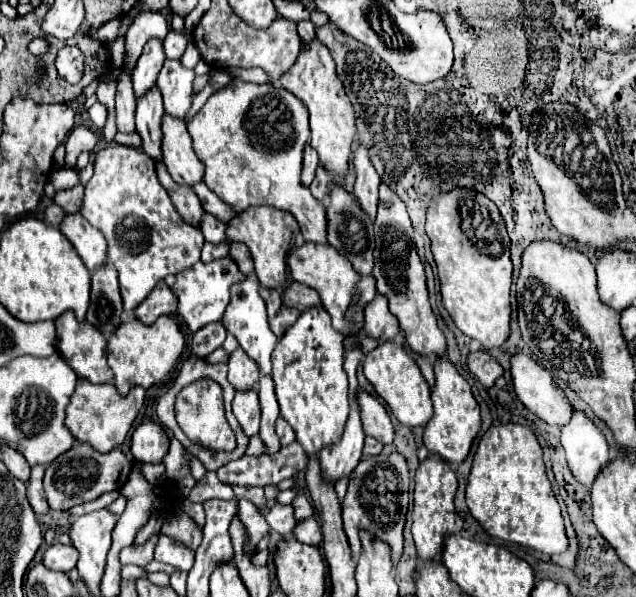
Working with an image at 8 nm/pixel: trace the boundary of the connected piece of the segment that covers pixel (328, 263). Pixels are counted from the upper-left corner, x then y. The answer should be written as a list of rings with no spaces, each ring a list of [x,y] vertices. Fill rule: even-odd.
[[[305,242],[301,248],[293,248],[287,256],[287,264],[289,270],[293,274],[293,278],[313,290],[319,292],[325,310],[329,312],[335,330],[349,334],[353,330],[351,320],[347,318],[347,312],[351,308],[353,302],[357,302],[359,308],[367,306],[375,296],[377,296],[377,288],[375,288],[375,278],[363,276],[359,272],[353,270],[351,262],[339,254],[331,244],[315,244],[315,242]]]

